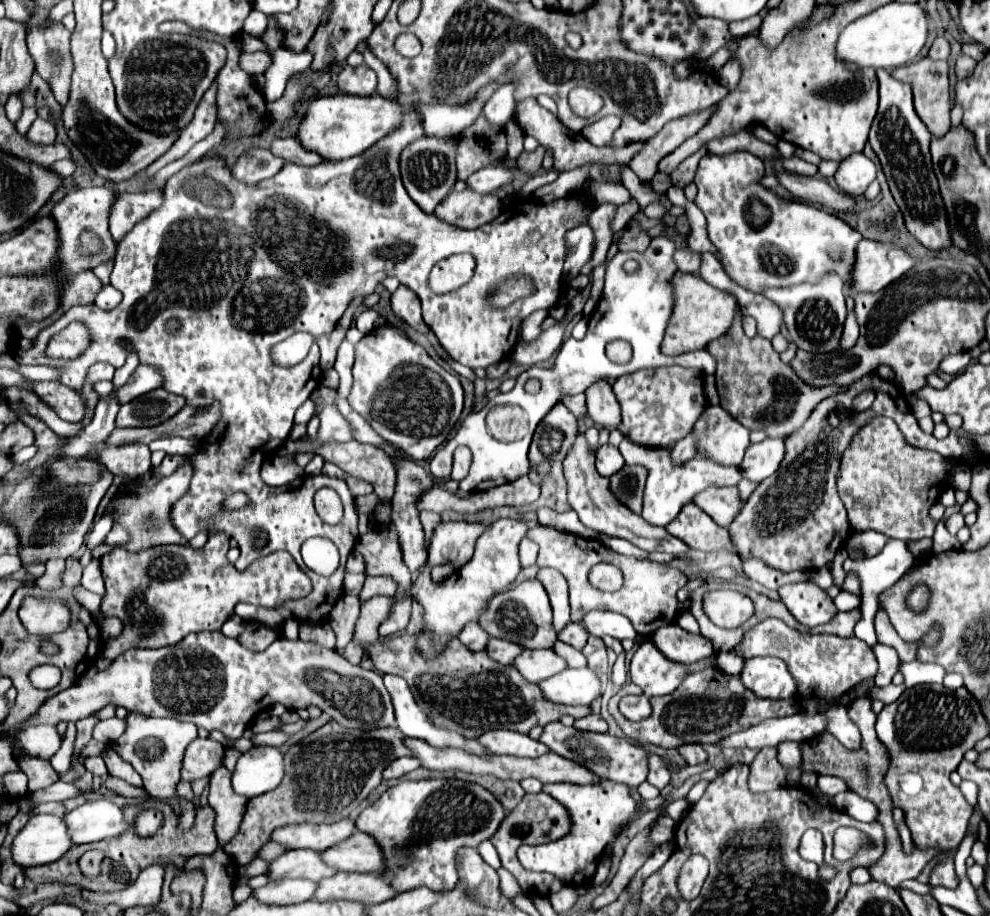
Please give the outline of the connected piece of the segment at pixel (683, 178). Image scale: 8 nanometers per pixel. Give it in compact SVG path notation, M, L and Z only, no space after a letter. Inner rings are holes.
M692 154L684 160L676 170L672 172L672 186L684 188L686 184L690 184L694 180L694 172L698 168L698 154Z

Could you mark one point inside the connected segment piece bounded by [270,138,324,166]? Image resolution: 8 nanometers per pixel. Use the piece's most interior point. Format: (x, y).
(288, 148)

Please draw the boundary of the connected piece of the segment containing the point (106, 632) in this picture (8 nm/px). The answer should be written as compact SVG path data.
M106 616L104 618L104 626L100 628L100 632L102 632L102 638L104 640L116 638L122 632L122 622L118 618L114 618L114 616Z

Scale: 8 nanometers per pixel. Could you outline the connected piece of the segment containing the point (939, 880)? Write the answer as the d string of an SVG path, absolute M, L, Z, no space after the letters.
M942 858L942 862L938 862L934 868L932 868L932 874L930 874L930 884L936 886L944 886L944 888L956 888L958 886L958 876L954 872L954 862L950 858Z

